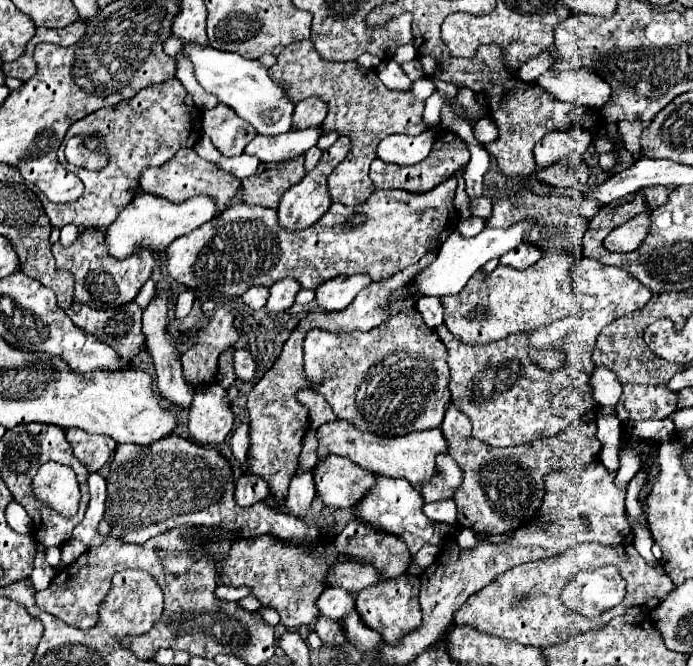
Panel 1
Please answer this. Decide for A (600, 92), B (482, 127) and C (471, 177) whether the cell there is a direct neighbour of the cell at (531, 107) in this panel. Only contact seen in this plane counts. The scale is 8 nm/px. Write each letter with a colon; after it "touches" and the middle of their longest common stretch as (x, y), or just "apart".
A: touches (563, 101)
B: touches (496, 126)
C: touches (487, 152)

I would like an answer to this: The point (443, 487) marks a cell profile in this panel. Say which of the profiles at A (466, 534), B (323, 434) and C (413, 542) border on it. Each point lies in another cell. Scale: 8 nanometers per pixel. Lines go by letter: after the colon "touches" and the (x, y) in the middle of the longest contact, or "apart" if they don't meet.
A: apart
B: touches (434, 467)
C: touches (421, 494)

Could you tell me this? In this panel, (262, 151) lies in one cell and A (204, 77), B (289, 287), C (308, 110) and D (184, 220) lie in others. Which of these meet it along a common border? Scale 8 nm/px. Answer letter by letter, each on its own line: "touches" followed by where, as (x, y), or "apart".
A: touches (274, 134)
B: apart
C: touches (308, 127)
D: apart

